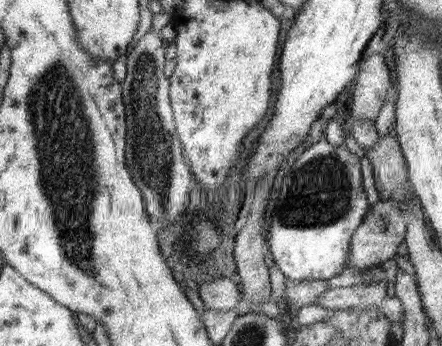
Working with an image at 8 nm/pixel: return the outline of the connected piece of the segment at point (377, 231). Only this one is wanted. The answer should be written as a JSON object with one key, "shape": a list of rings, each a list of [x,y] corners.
{"shape":[[[378,201],[368,211],[367,217],[361,223],[351,241],[351,254],[348,255],[348,267],[365,269],[372,265],[381,265],[387,259],[397,253],[397,247],[401,245],[406,236],[406,226],[403,220],[402,203],[398,201]]]}

